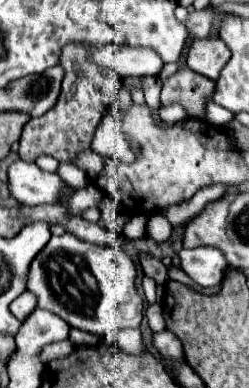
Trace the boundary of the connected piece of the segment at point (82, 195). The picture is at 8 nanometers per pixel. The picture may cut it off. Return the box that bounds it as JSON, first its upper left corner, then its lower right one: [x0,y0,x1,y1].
[66,185,102,215]

